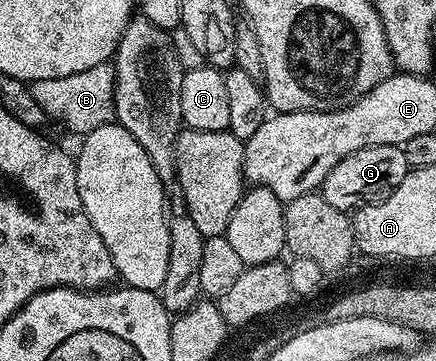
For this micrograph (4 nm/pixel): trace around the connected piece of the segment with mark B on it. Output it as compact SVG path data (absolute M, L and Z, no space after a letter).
M104 62L64 78L38 79L29 88L33 100L46 113L63 120L65 126L79 136L85 136L100 125L109 124L115 119L115 72L111 63Z

